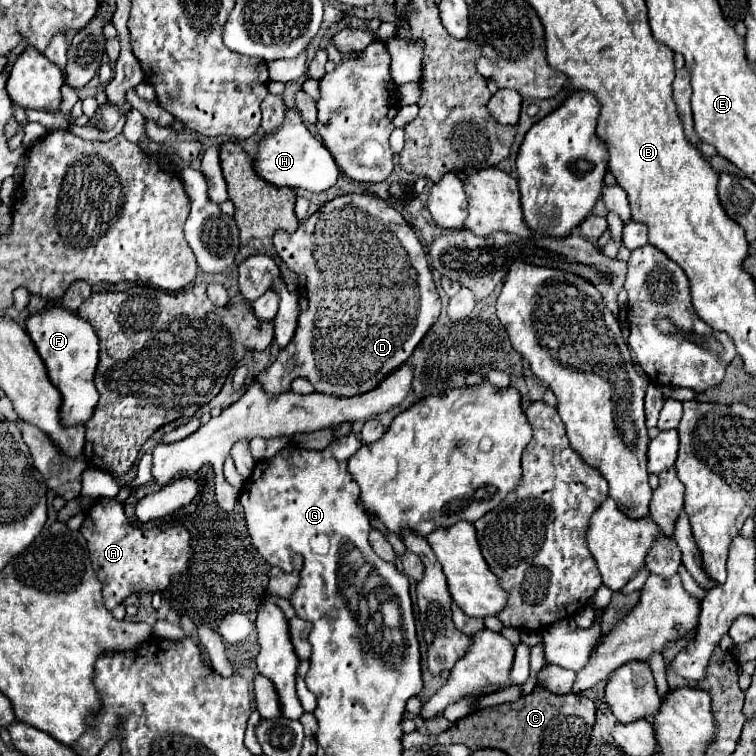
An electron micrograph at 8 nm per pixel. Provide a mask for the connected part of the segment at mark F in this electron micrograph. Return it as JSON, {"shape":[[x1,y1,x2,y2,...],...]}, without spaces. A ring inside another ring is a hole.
{"shape":[[60,306,30,316,26,326,40,358,46,364,50,382,58,388,62,396,60,424,84,426,84,422,90,420,98,404,98,390,94,386,94,370,98,364,98,336,94,328,78,314,68,312]]}

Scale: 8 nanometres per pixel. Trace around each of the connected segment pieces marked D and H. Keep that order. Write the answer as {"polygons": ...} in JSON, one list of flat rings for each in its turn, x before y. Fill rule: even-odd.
{"polygons":[[[348,194,338,200,340,204,336,204,336,198,326,202,318,212,306,218,296,232,288,234,280,230,274,234,278,256,300,280,300,316,290,344,280,350,272,366,258,374,262,388,266,388,270,396,274,392,288,392,292,380,298,376,310,380,316,392,338,398,370,392,410,358,410,352,414,352,422,336,438,320,440,296,426,262,426,252,412,226,394,208,370,194],[286,358,298,362,292,374,284,370]],[[294,108,284,110,284,122,274,132,268,132,258,146,258,154,254,158,256,174,272,186,290,186,304,188,310,192,328,190,340,176,340,168,336,166,328,148,304,126,300,114]]]}

